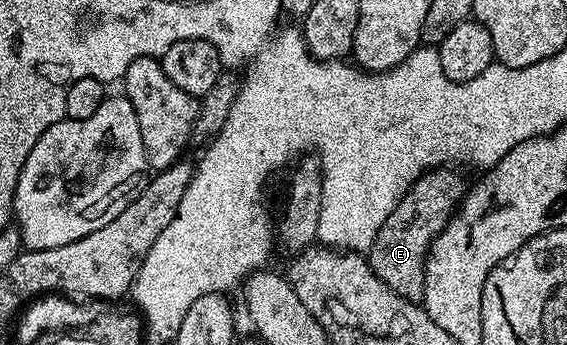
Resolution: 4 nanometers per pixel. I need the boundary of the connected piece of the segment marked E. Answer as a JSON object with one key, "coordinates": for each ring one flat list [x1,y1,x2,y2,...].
{"coordinates":[[453,166,435,167,426,171,404,193,400,205,392,209,388,221,380,225,380,233,376,233,376,241,372,241,372,249,368,253,370,267,398,295,421,297,424,293,424,277,426,276,426,255,435,237,446,228,446,223,457,212,462,196,468,190,465,183,457,175]]}

